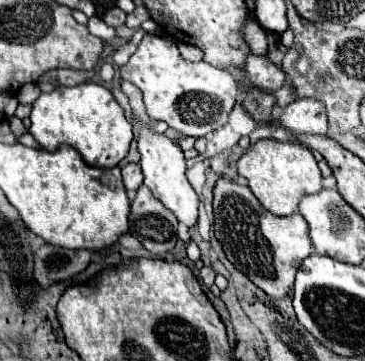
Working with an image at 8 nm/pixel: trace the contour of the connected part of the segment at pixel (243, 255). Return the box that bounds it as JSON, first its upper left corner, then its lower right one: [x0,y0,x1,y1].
[214,179,314,301]

